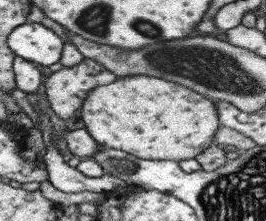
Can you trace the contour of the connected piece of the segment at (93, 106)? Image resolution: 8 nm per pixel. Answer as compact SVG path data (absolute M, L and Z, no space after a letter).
M123 77L113 85L93 89L80 116L99 145L135 154L140 159L181 162L201 155L216 143L222 121L217 105L173 81L159 77Z

